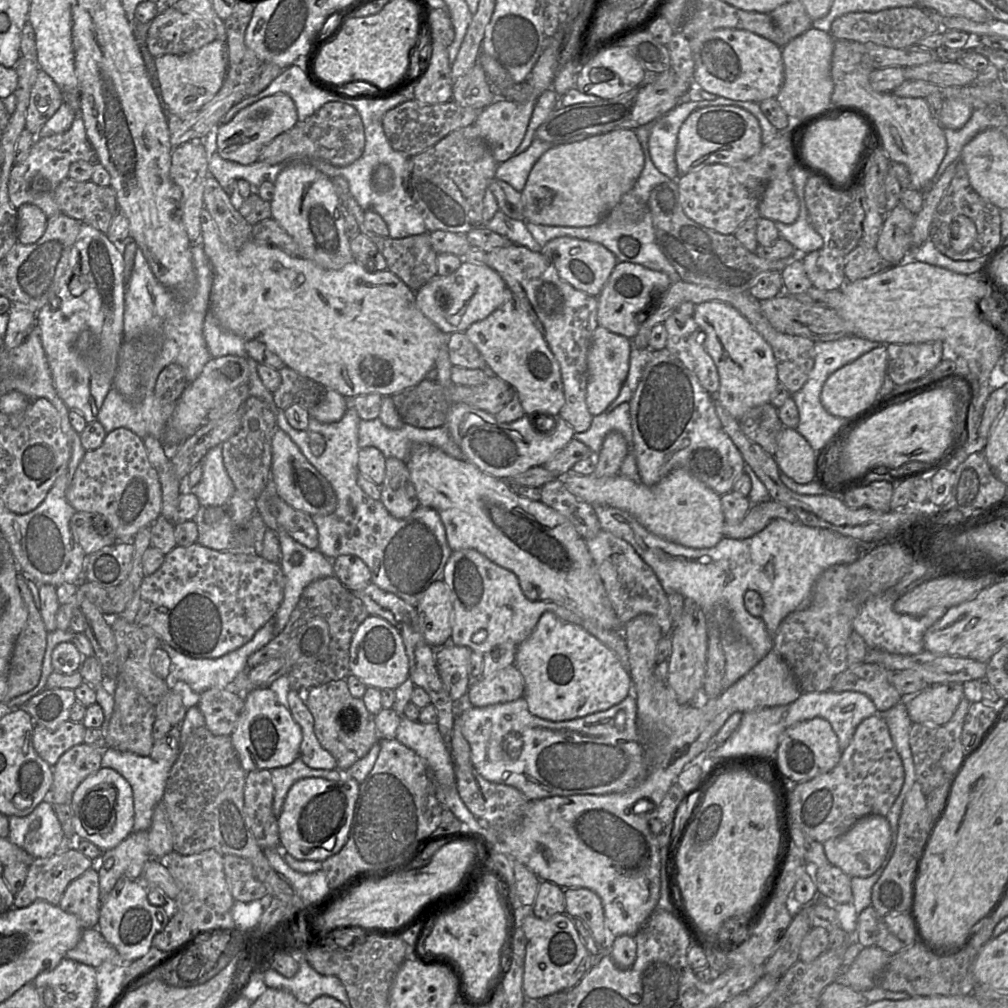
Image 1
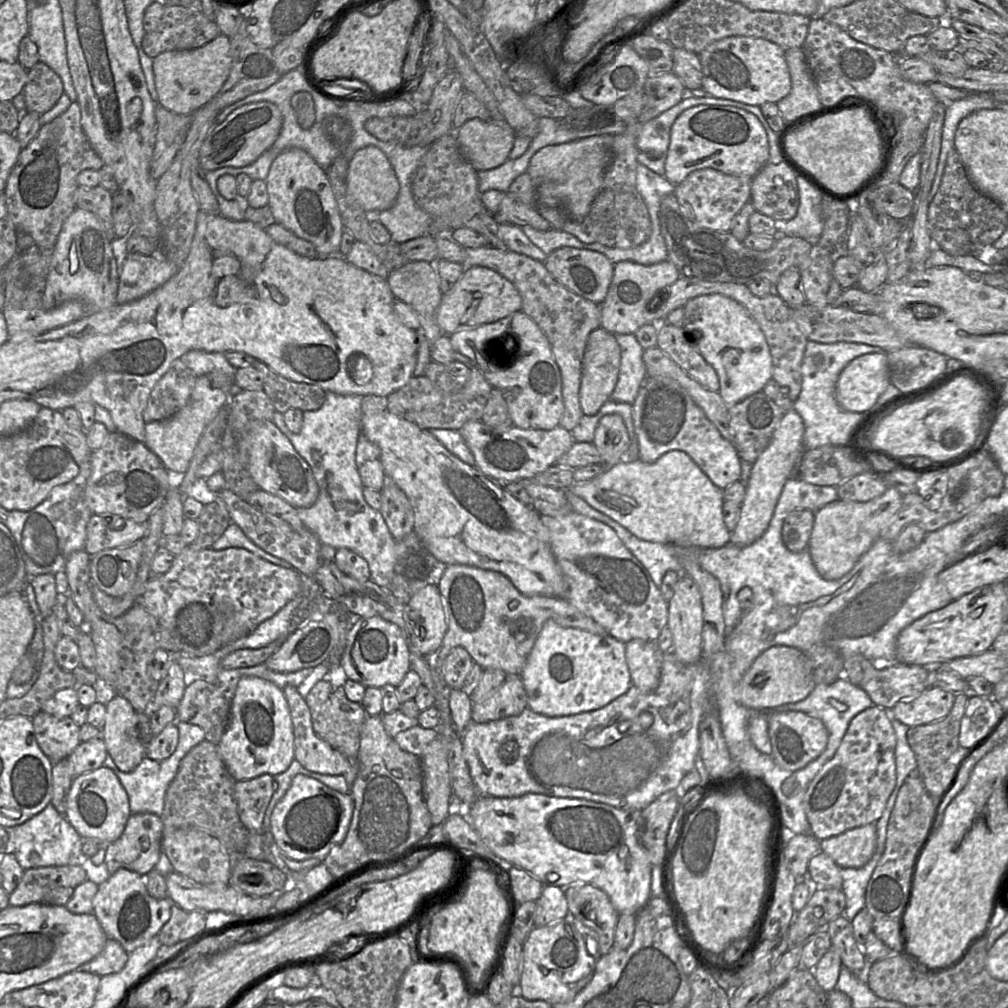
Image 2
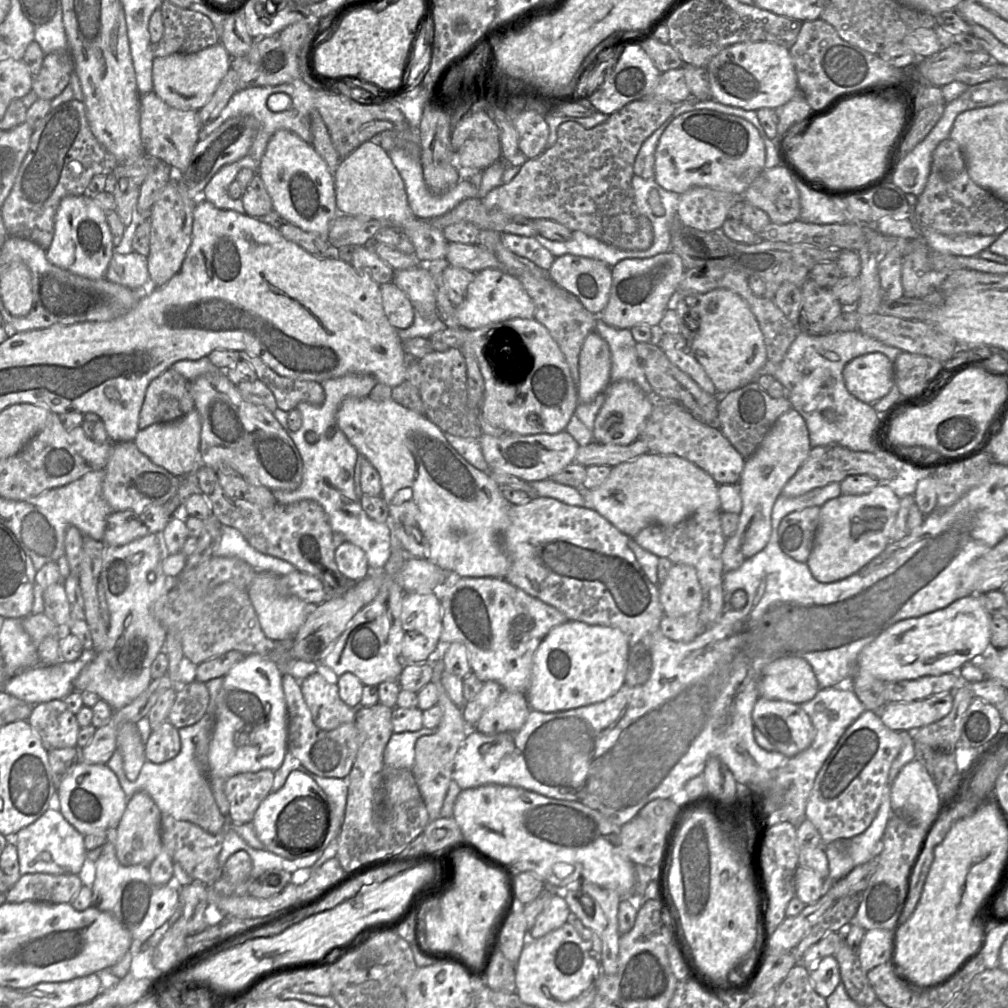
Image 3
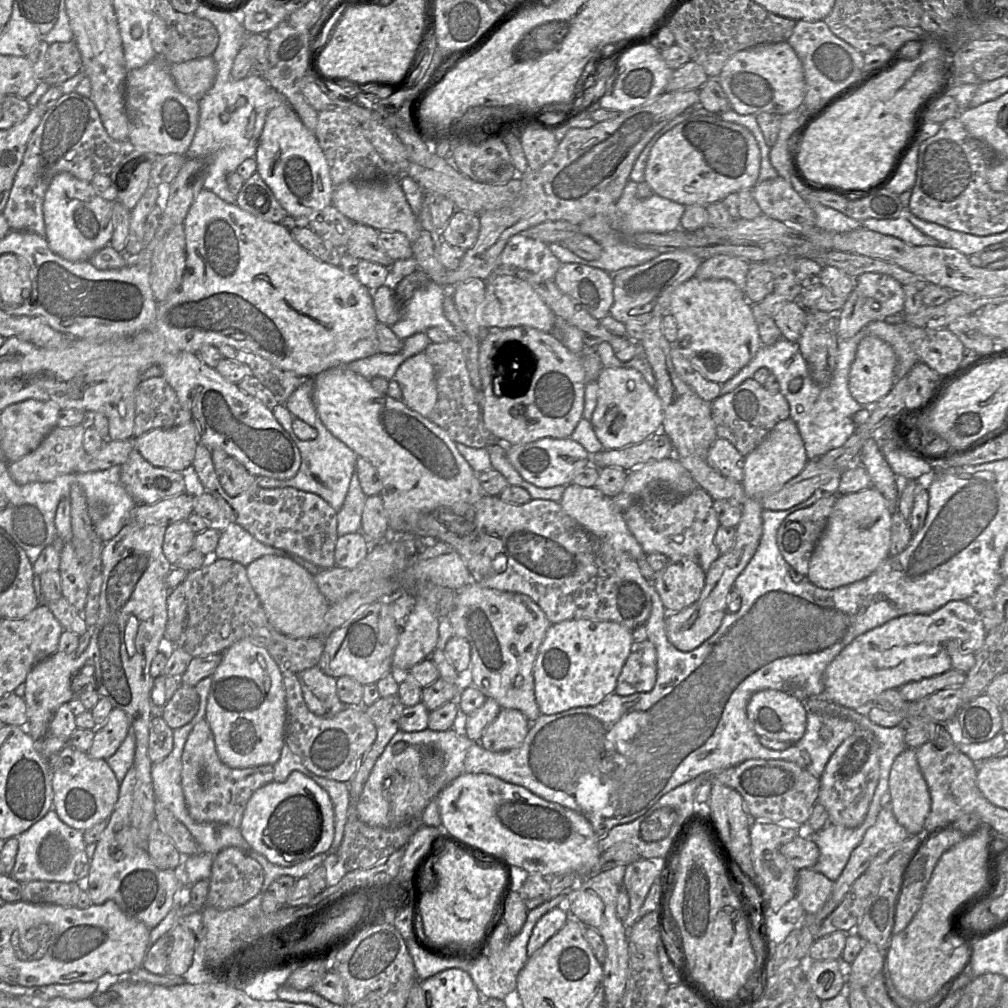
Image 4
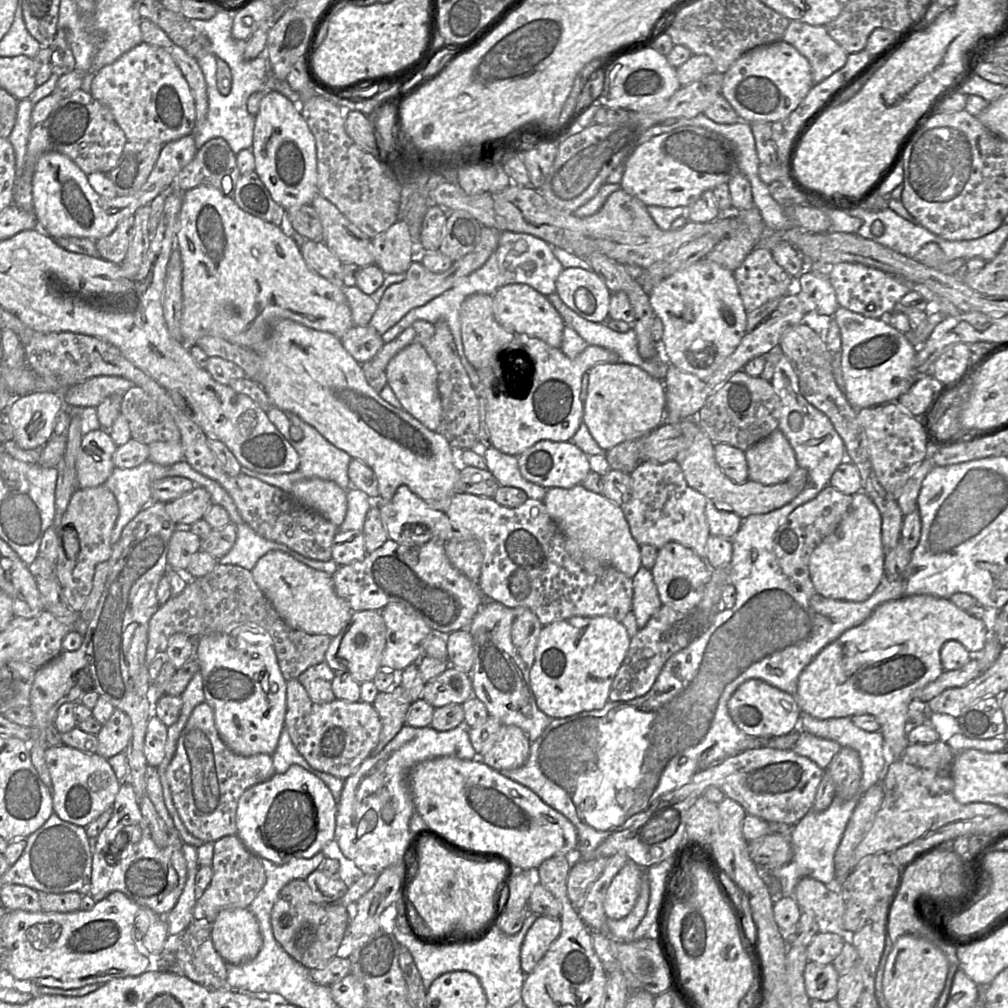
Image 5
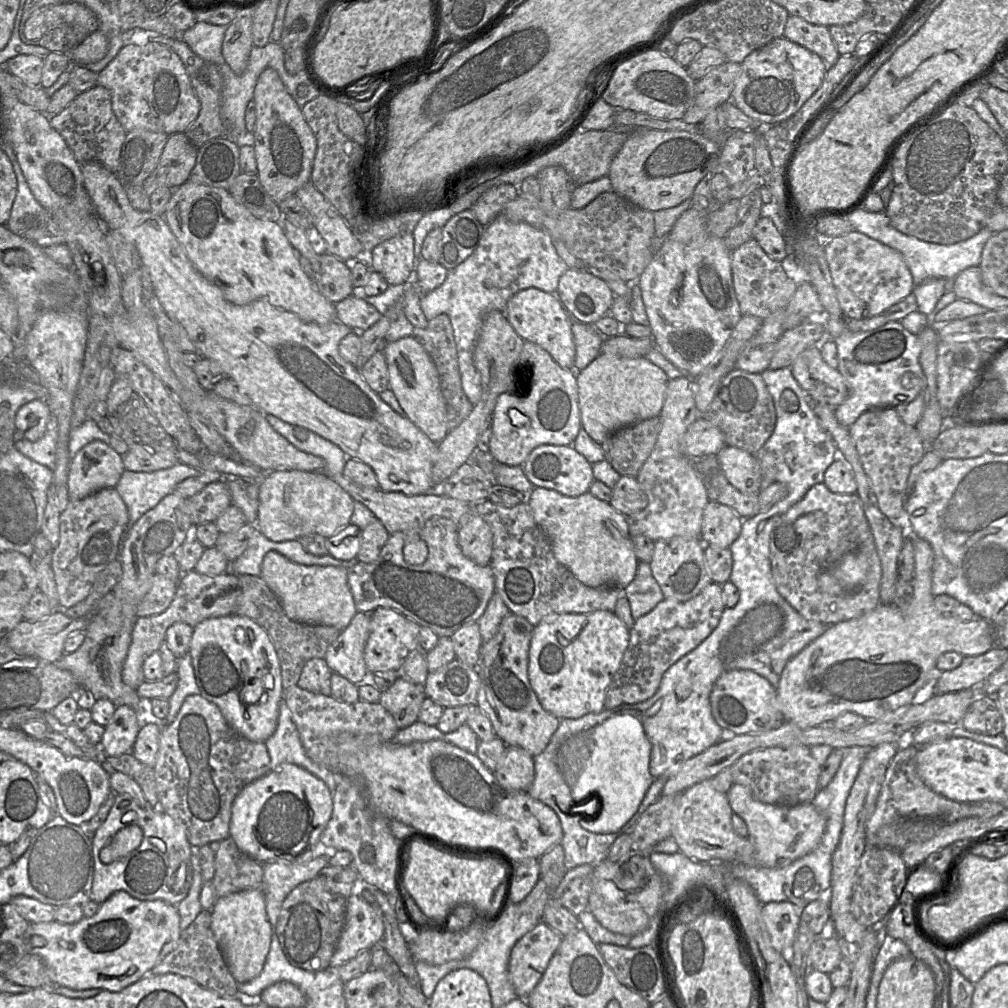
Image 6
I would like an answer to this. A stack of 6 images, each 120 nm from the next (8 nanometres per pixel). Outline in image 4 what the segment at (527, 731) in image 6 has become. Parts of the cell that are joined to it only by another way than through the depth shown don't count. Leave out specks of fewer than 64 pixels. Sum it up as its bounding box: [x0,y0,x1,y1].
[447,582,553,724]

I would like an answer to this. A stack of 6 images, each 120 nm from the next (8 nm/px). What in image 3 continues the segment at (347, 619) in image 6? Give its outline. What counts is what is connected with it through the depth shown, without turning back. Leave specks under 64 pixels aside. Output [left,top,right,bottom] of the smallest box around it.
[248,572,317,641]

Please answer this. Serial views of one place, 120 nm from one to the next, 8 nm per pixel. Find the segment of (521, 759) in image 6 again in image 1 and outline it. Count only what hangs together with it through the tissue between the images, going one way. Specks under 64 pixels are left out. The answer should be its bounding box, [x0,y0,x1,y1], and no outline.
[468,665,525,707]

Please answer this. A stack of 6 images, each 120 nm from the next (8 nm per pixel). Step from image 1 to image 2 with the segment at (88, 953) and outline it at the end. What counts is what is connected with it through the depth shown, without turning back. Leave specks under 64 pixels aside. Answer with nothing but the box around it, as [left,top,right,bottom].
[77,938,128,976]

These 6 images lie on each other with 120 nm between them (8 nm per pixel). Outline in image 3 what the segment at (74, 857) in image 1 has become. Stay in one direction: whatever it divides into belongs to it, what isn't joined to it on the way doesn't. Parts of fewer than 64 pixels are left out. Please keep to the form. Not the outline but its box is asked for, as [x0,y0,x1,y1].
[5,874,83,903]

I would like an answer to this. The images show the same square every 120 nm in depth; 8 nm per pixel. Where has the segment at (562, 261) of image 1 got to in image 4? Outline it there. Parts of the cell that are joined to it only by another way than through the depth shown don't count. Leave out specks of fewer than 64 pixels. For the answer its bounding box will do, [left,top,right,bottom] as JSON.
[554,263,613,320]

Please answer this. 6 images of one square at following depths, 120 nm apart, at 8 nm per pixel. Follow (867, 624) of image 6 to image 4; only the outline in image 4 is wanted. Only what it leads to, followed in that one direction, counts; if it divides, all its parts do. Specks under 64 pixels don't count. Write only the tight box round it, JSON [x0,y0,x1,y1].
[820,600,986,836]

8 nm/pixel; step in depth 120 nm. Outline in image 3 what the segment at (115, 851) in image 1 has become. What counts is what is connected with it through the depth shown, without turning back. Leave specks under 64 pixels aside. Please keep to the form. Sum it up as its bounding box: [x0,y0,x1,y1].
[116,791,162,867]

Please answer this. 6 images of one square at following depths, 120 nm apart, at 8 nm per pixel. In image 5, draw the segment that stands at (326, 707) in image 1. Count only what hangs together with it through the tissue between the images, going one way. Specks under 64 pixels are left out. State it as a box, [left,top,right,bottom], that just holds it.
[298,661,336,704]

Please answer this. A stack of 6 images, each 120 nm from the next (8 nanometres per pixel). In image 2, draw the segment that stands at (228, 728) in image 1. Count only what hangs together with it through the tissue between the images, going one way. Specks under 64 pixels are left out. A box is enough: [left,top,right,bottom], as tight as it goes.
[175,679,231,745]

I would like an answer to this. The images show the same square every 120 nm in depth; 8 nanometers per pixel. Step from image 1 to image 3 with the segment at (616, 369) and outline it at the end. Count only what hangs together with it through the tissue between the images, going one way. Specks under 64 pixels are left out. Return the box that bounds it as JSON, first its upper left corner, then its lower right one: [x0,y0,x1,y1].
[579,332,611,403]

